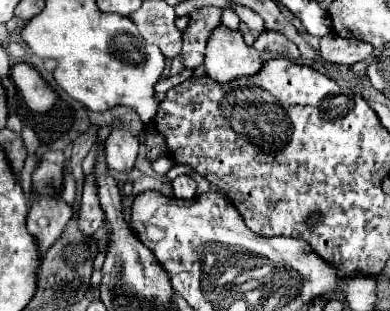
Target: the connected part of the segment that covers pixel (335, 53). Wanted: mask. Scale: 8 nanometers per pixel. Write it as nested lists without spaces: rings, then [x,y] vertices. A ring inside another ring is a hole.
[[[330,32],[321,38],[319,50],[321,57],[327,62],[353,66],[355,62],[361,62],[371,56],[373,46],[361,40],[341,40],[335,32]]]

